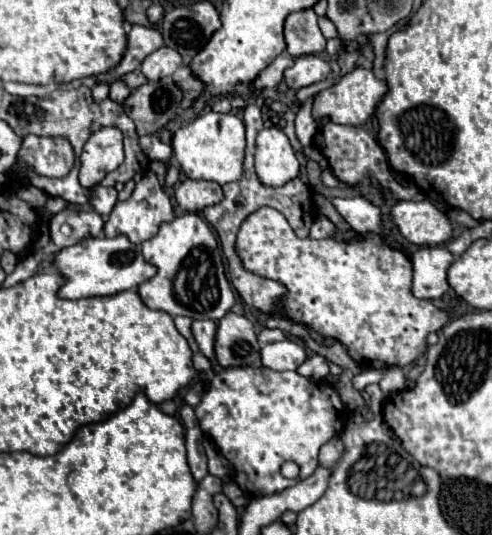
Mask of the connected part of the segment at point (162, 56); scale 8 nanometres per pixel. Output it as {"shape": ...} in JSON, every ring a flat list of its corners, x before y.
{"shape":[[160,47,142,61,142,75,148,81,160,81,162,77,172,75,178,67,182,67,182,57,178,55,178,51]]}

